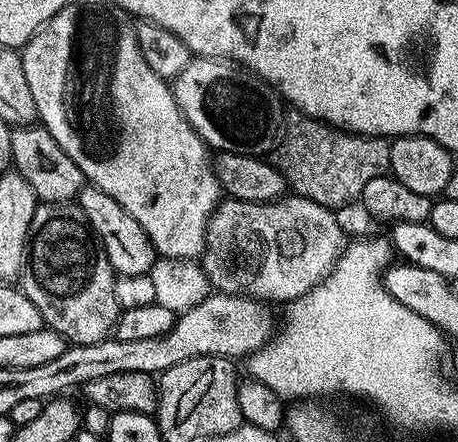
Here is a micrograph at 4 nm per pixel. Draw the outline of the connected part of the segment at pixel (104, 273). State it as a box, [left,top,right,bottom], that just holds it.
[21,202,121,344]

